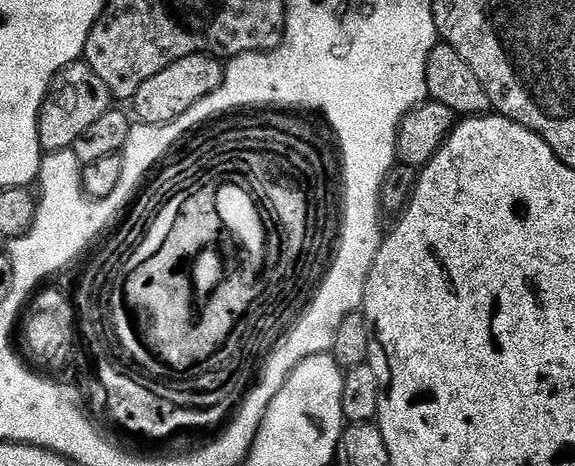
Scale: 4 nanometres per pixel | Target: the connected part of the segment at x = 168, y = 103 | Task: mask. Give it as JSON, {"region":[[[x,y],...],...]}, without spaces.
{"region":[[[210,53],[186,55],[186,59],[178,59],[178,63],[170,63],[166,71],[158,71],[158,75],[146,79],[146,83],[142,83],[142,87],[138,87],[132,97],[131,108],[136,108],[136,113],[140,116],[137,118],[143,124],[174,123],[174,119],[186,115],[186,111],[190,111],[194,103],[202,103],[206,95],[218,91],[218,87],[224,82],[224,70],[221,58],[213,57]]]}

